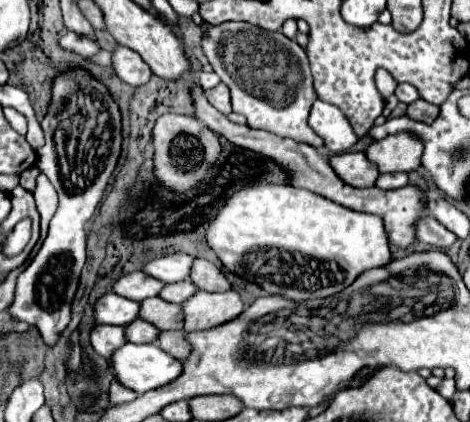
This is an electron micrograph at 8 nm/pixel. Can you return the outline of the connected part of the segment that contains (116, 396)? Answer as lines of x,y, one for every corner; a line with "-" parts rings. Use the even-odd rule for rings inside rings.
113,381
111,383
109,399
111,399
111,405
121,405
121,403
135,401
137,399
137,393
135,391
129,391
129,389
123,389
123,385
119,385
117,381

